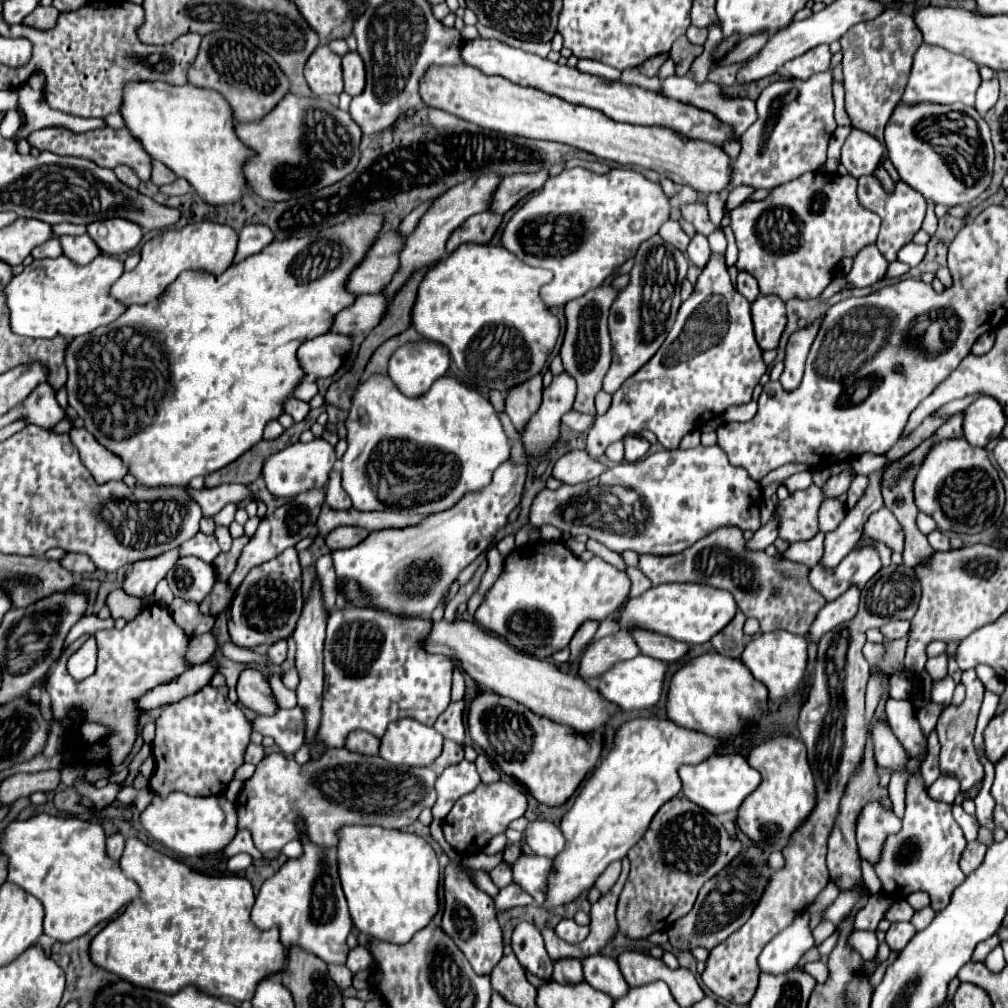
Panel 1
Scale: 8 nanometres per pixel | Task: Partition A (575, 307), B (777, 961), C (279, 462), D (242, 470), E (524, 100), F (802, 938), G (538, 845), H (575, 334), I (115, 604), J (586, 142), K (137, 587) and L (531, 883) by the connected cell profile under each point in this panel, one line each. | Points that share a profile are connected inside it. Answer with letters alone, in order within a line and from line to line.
A H
B F
C
D
E J
G
I
K
L

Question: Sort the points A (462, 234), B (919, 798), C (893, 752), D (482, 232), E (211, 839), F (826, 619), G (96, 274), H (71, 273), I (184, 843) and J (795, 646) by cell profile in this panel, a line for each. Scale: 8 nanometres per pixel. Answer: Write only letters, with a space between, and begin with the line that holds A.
A D
B
C
E I
F
G H
J

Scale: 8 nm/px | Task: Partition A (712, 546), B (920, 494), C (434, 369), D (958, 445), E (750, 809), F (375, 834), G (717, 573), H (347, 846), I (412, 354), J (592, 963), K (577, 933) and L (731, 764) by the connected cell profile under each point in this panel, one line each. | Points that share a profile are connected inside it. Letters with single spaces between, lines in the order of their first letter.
A G
B D
C I
E
F H
J
K
L

